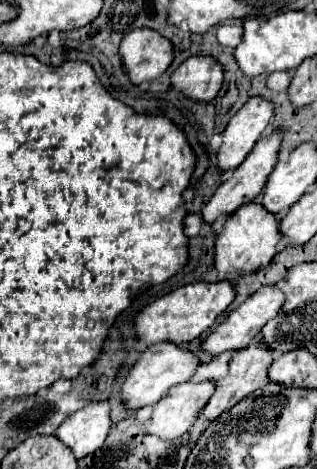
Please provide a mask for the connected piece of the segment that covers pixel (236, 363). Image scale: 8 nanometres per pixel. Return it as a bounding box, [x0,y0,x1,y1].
[188,343,272,445]

